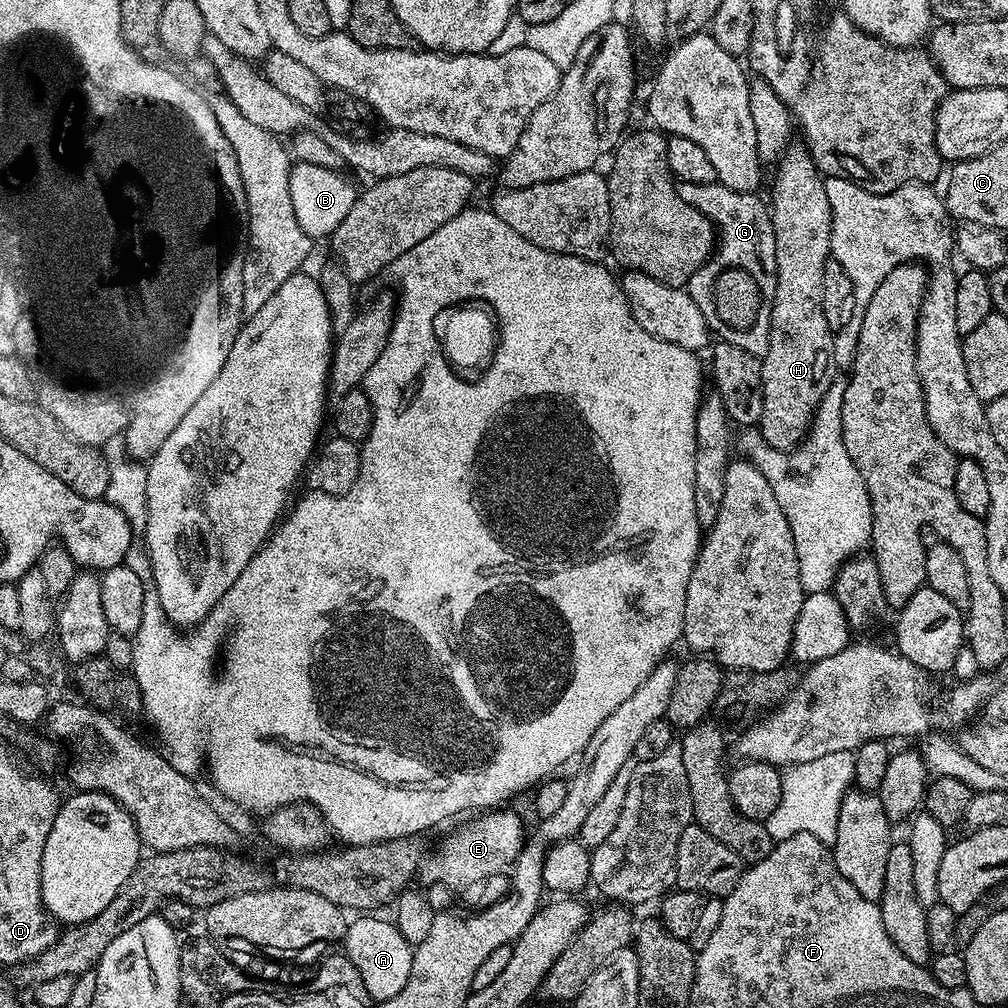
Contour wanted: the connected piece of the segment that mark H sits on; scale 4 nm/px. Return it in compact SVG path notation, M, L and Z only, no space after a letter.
M789 147L779 164L775 165L776 177L772 180L770 211L776 243L776 289L772 303L770 346L760 366L762 370L762 418L758 431L761 438L779 452L787 452L797 447L807 436L818 406L824 401L824 396L834 379L832 363L834 333L826 322L826 314L822 310L822 270L832 251L830 246L832 207L830 198L826 198L825 177L816 169L811 152L807 147L796 147Z

